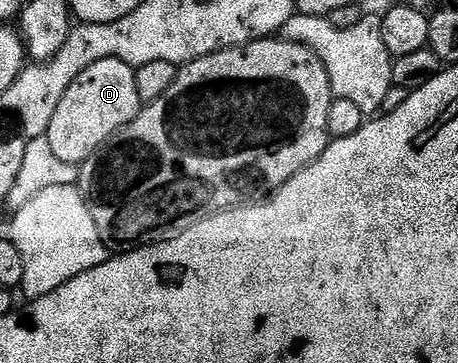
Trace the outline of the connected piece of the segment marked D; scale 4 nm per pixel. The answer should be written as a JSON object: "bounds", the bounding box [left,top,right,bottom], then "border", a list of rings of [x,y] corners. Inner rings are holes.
{"bounds":[47,59,143,166],"border":[[[99,59],[99,63],[91,63],[91,67],[87,67],[87,71],[83,71],[75,83],[71,83],[52,116],[47,134],[47,140],[58,159],[80,166],[102,145],[106,145],[124,125],[136,119],[143,108],[139,90],[135,88],[136,74],[134,66],[119,59]]]}

